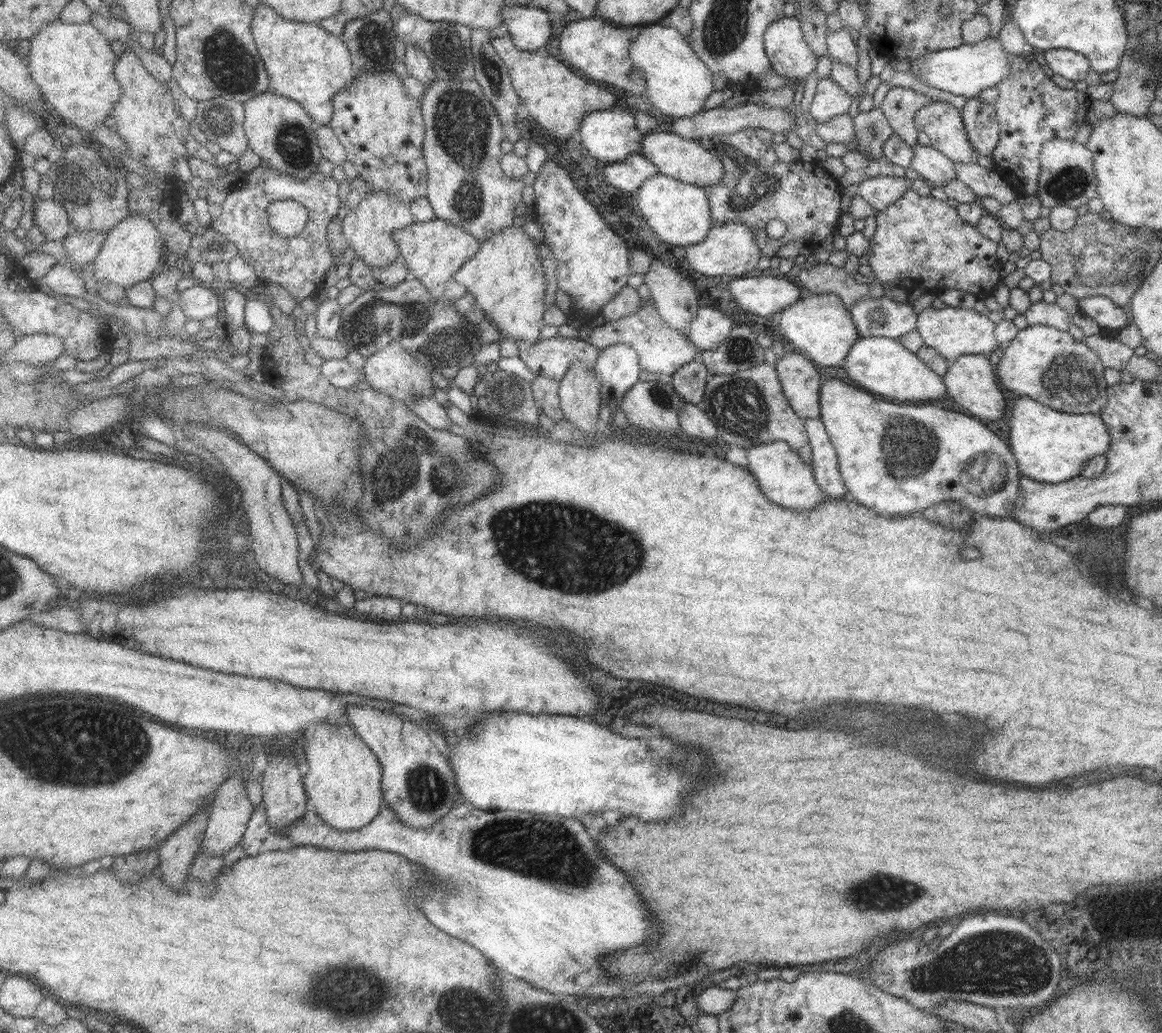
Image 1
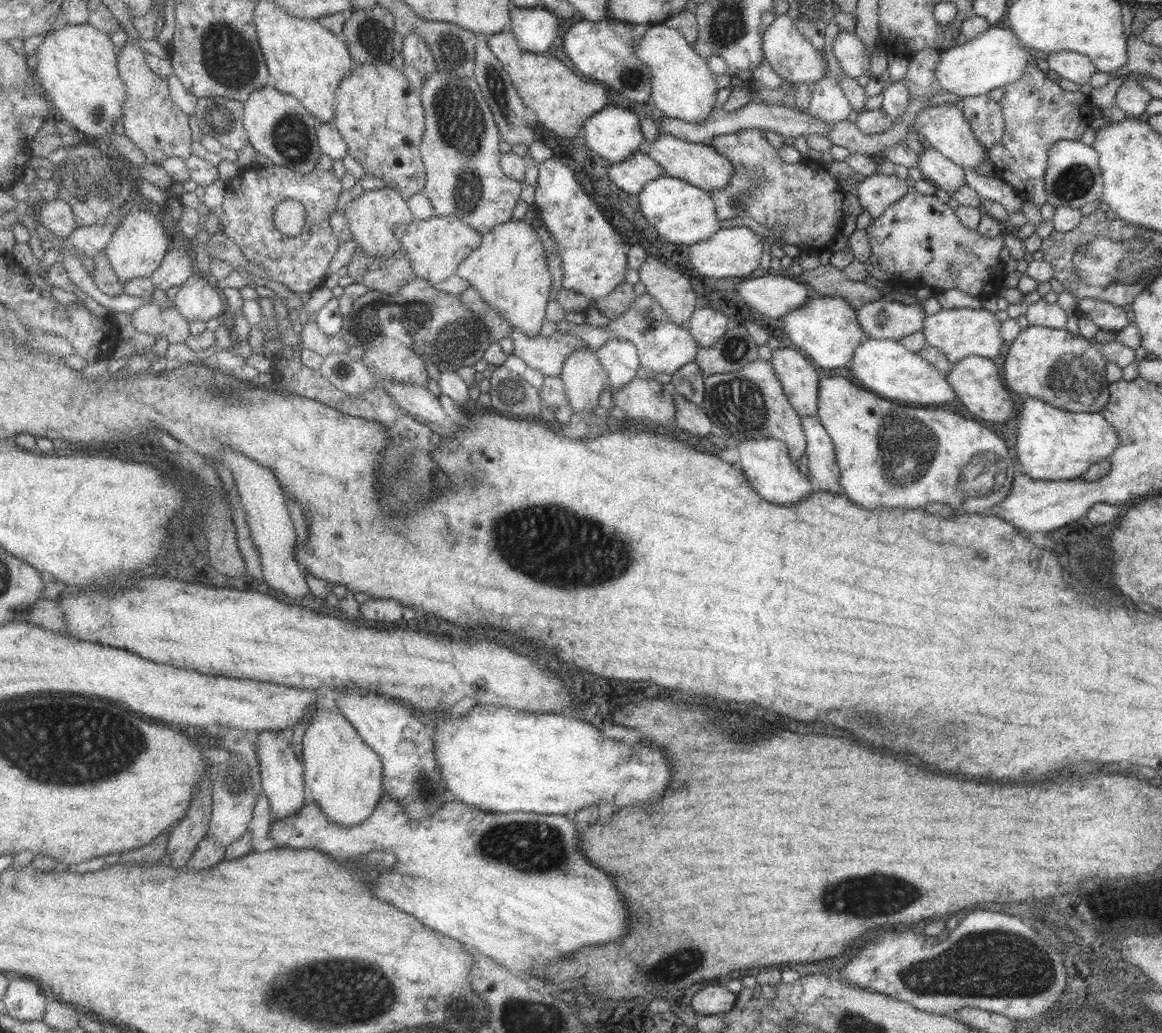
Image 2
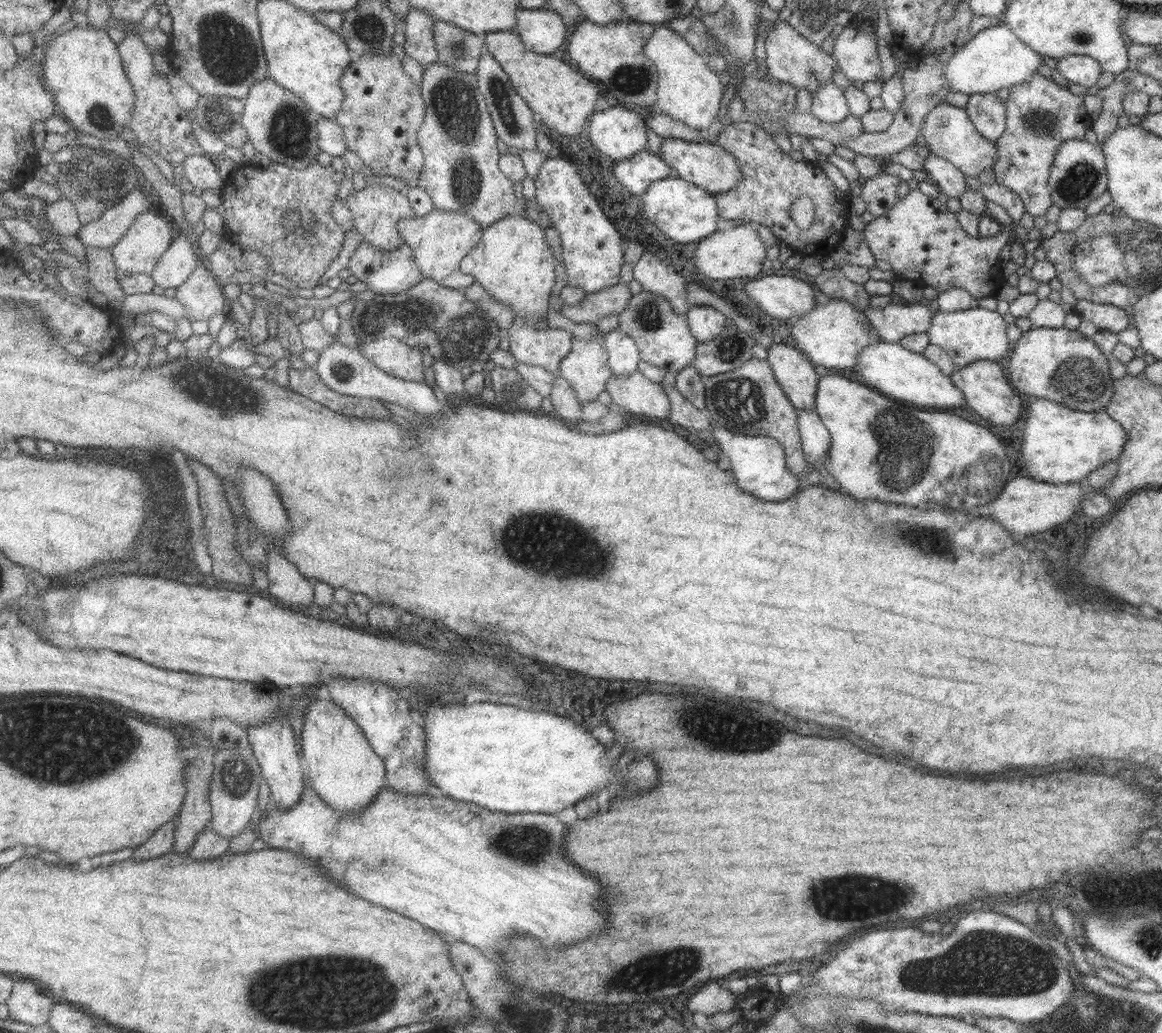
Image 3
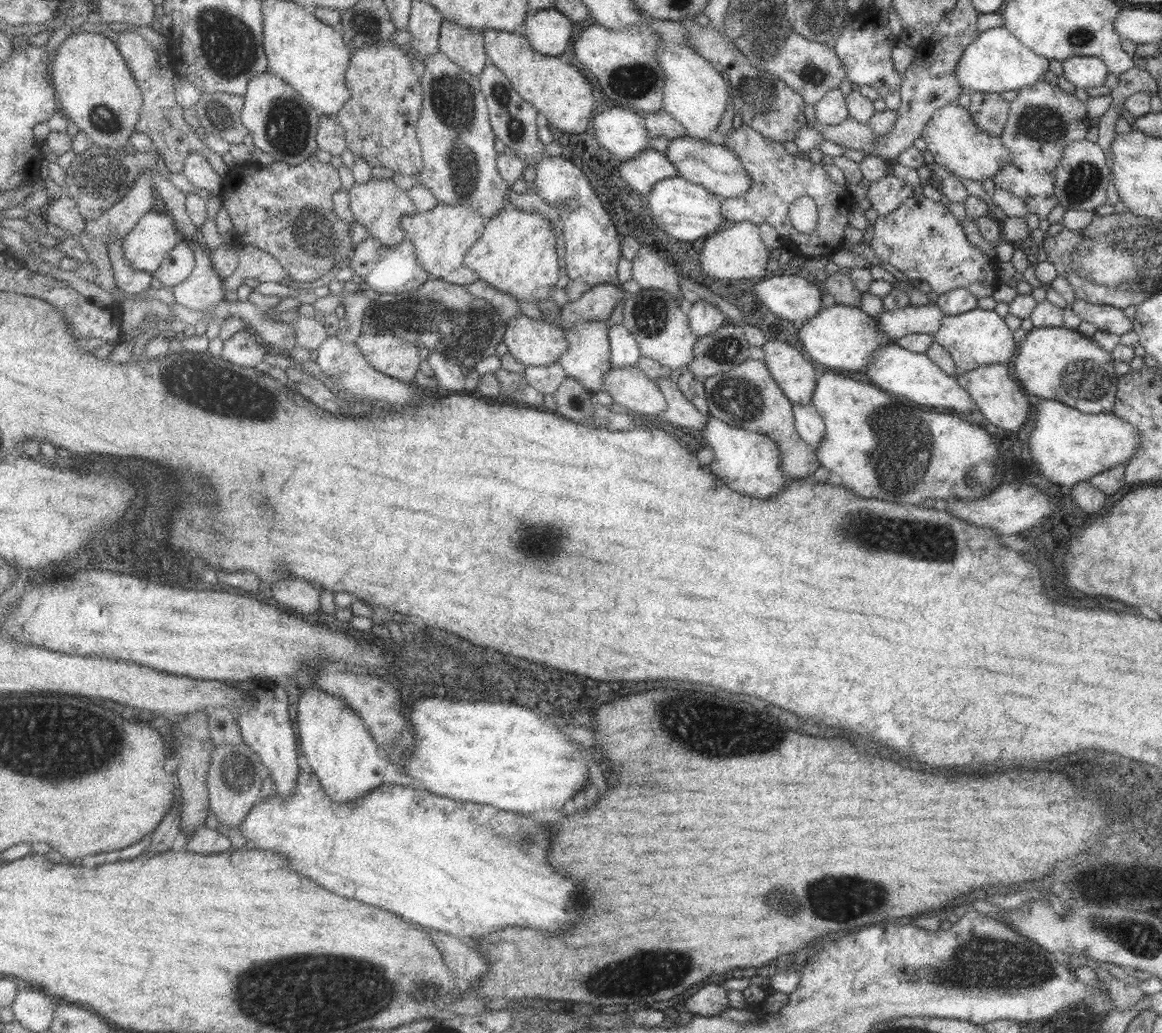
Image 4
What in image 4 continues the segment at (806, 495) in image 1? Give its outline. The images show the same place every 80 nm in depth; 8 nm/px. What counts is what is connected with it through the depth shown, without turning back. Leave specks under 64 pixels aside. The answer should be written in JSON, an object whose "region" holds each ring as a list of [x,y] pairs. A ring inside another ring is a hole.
{"region":[[[709,415],[699,432],[694,443],[705,440],[713,452],[713,459],[707,469],[716,478],[723,480],[729,489],[750,497],[765,498],[787,486],[789,478],[778,468],[778,448],[770,438],[736,426],[727,426],[722,420]]]}

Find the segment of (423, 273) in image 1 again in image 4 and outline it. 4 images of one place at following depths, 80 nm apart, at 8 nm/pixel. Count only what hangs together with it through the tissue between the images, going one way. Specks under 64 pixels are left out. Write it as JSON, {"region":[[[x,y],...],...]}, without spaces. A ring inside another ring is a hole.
{"region":[[[439,203],[427,212],[405,215],[402,225],[408,239],[415,243],[418,257],[430,278],[446,280],[461,286],[471,285],[481,279],[481,275],[465,264],[467,253],[483,236],[487,218],[471,205],[446,205]]]}

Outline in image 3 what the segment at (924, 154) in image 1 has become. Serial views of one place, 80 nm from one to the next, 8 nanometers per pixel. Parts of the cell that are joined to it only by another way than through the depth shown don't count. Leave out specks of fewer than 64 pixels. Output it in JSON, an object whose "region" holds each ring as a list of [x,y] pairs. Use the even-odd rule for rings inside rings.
{"region":[[[932,153],[924,158],[922,168],[926,172],[927,180],[936,184],[938,192],[948,198],[959,199],[968,188],[965,185],[964,174],[961,174],[957,167]]]}

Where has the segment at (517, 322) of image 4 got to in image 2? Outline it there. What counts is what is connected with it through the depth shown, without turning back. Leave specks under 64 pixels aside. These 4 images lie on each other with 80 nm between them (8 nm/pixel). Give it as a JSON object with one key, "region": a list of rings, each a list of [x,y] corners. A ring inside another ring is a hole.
{"region":[[[514,328],[511,338],[513,354],[522,358],[529,366],[543,371],[547,377],[557,376],[565,360],[575,349],[589,349],[577,335],[567,332],[529,336],[521,329]]]}

